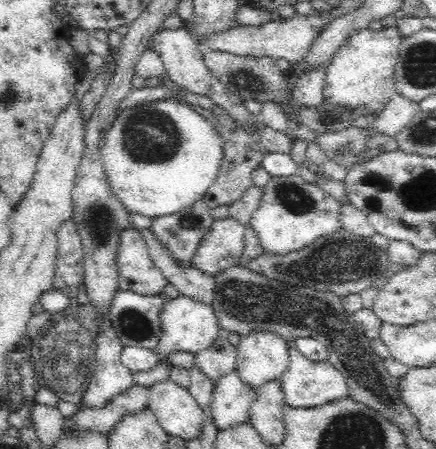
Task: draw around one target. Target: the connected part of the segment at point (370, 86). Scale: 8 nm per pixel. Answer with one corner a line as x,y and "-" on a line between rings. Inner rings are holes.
383,27
380,31
369,28
354,31
330,59
323,98
330,98
332,102
350,106
369,116
375,110
384,109
398,93
395,65
404,38
398,27

